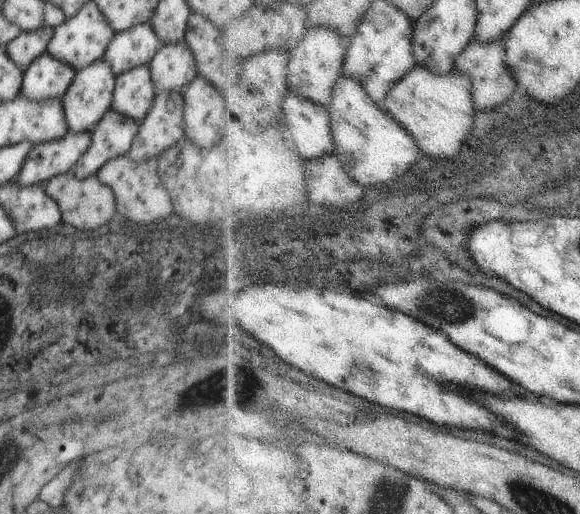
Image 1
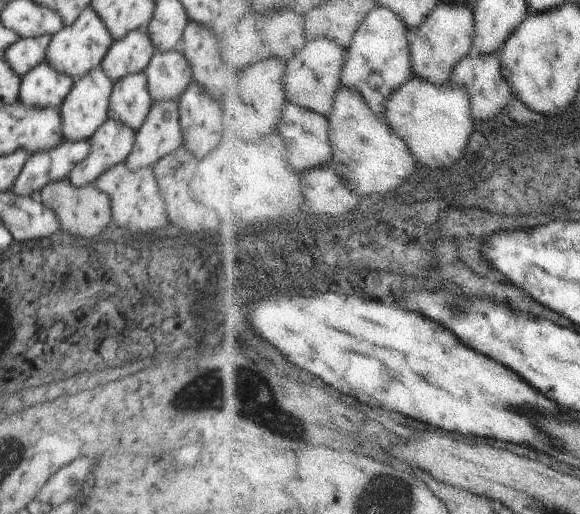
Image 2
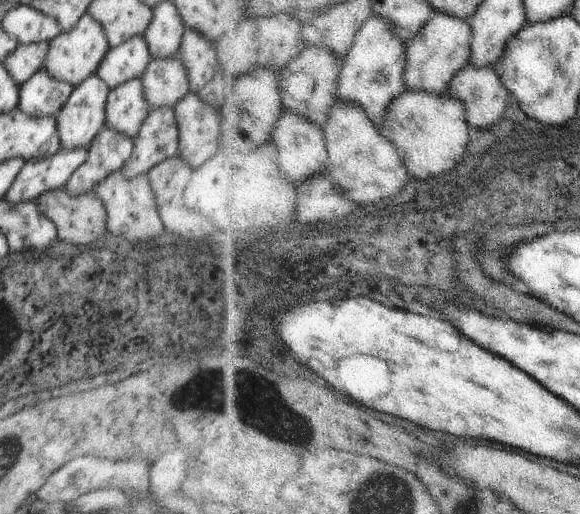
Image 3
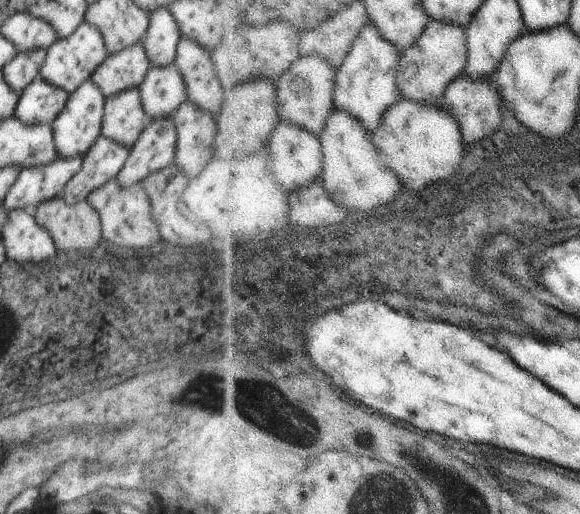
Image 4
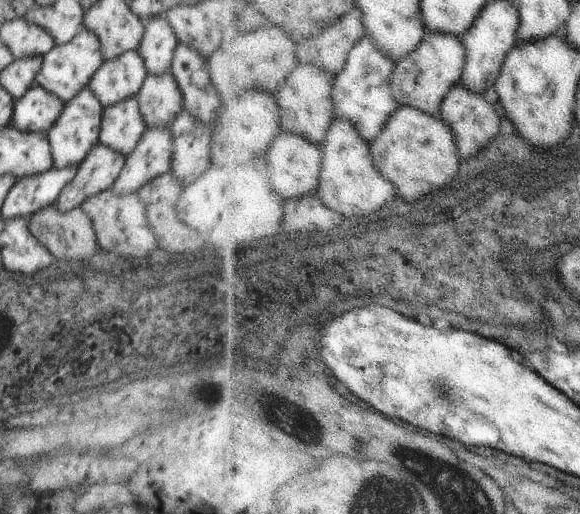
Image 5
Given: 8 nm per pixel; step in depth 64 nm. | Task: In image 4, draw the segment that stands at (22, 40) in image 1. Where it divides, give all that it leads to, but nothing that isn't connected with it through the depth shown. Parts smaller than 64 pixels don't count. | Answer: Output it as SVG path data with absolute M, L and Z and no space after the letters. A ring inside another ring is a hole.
M34 48L27 52L17 52L14 60L8 62L1 70L4 80L10 84L14 92L20 94L22 90L40 74L40 68L46 58L47 50Z

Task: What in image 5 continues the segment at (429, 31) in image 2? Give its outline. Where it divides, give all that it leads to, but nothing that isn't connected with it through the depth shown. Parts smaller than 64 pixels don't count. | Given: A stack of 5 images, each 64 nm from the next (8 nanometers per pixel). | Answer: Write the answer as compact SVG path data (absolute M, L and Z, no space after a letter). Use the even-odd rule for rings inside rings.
M430 31L416 52L399 62L393 80L396 100L432 116L440 115L443 104L463 79L467 67L467 47L460 37Z

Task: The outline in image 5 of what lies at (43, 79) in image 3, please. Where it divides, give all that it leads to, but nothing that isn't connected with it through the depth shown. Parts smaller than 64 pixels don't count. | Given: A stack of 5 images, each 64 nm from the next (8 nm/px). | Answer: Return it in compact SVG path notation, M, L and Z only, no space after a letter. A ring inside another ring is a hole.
M36 80L28 88L28 92L14 105L11 122L16 130L24 132L48 131L62 113L65 103L44 90Z

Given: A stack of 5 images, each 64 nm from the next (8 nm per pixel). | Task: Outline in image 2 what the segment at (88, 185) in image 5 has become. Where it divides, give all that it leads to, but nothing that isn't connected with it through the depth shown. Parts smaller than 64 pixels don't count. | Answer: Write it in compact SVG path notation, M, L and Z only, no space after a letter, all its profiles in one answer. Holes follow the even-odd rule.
M107 119L89 138L88 156L70 173L69 181L76 187L94 184L103 172L124 163L132 152L136 131L120 121Z

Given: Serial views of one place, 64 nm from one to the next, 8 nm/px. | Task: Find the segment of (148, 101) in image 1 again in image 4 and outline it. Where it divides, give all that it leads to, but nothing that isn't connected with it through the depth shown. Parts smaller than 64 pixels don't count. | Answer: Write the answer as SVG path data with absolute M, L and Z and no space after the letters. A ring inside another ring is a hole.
M128 88L105 99L101 136L131 148L148 124L139 88Z

